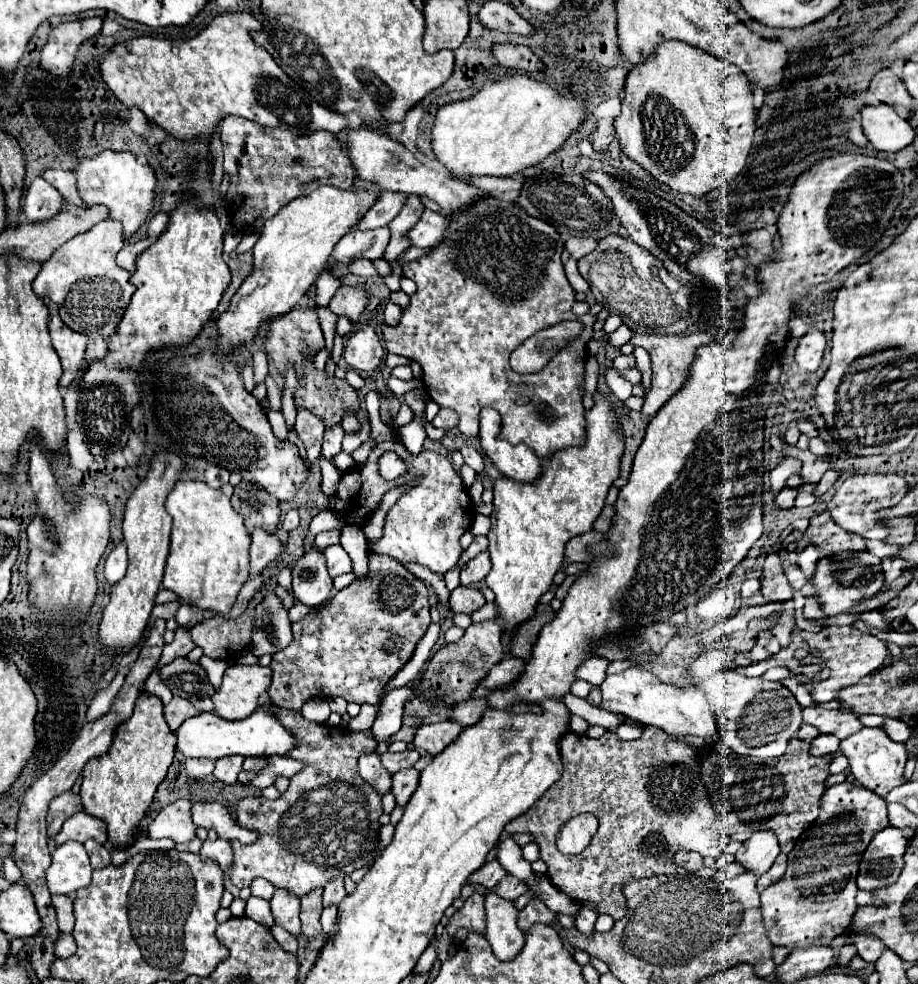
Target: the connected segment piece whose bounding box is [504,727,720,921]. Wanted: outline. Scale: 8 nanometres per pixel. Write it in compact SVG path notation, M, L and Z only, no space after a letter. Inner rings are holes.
M644 727L644 735L636 741L622 741L614 731L606 731L600 739L590 739L586 735L566 733L560 741L560 755L564 761L564 773L558 783L554 783L540 801L534 803L524 815L516 817L506 825L506 833L528 833L536 837L540 847L540 857L548 865L550 881L570 895L574 901L592 901L598 913L606 913L612 919L622 919L626 913L626 897L620 891L622 885L636 877L654 877L670 873L686 873L672 863L676 849L698 851L702 857L716 859L720 855L716 823L718 813L708 801L704 783L700 779L700 765L692 747L674 741L662 729ZM578 813L594 813L598 817L598 831L580 855L560 855L554 845L560 825Z

